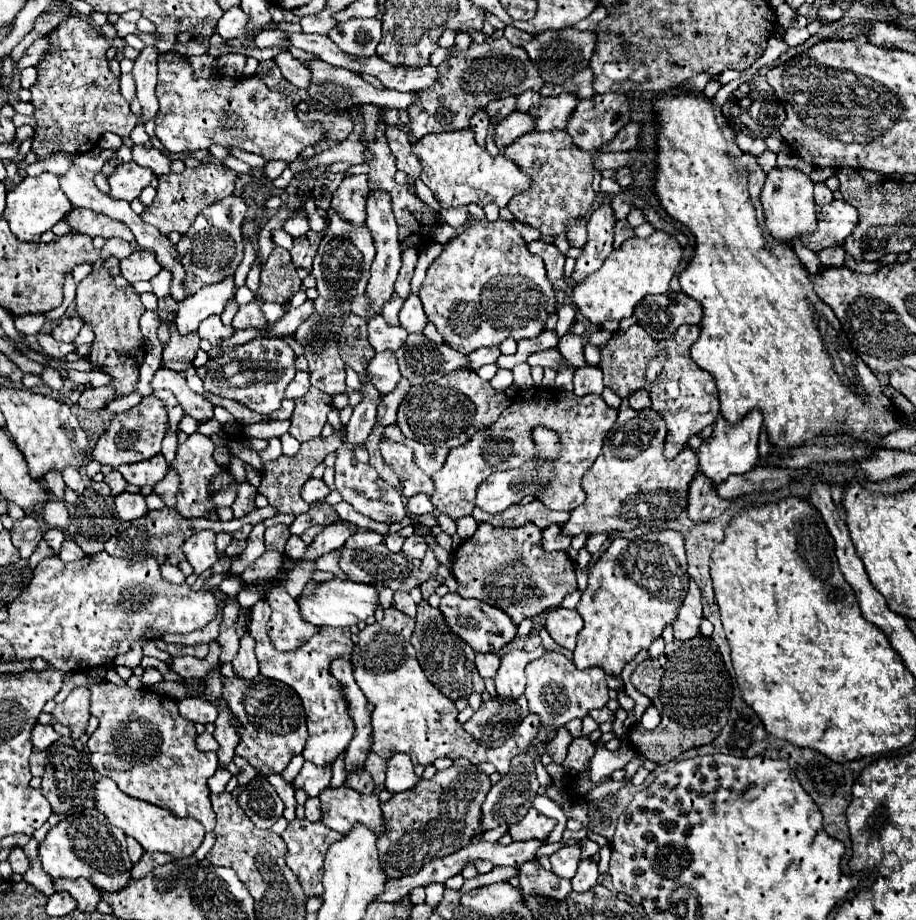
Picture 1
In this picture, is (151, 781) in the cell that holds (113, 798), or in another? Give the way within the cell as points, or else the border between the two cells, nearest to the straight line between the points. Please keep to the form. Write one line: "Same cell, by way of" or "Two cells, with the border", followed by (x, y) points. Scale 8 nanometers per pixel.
Two cells, with the border (102, 777), (111, 778), (119, 787), (119, 790), (127, 794), (127, 796), (144, 800), (149, 804), (154, 804), (174, 814)

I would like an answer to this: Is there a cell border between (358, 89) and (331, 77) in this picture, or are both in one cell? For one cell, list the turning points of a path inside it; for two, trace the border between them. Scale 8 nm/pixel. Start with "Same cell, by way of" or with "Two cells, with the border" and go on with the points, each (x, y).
Same cell, by way of (347, 81)

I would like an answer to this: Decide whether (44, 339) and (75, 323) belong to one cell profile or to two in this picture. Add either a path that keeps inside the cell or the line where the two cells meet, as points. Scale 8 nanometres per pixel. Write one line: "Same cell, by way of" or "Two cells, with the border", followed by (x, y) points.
Two cells, with the border (51, 334), (51, 336), (53, 336), (55, 340), (68, 343), (74, 342)

